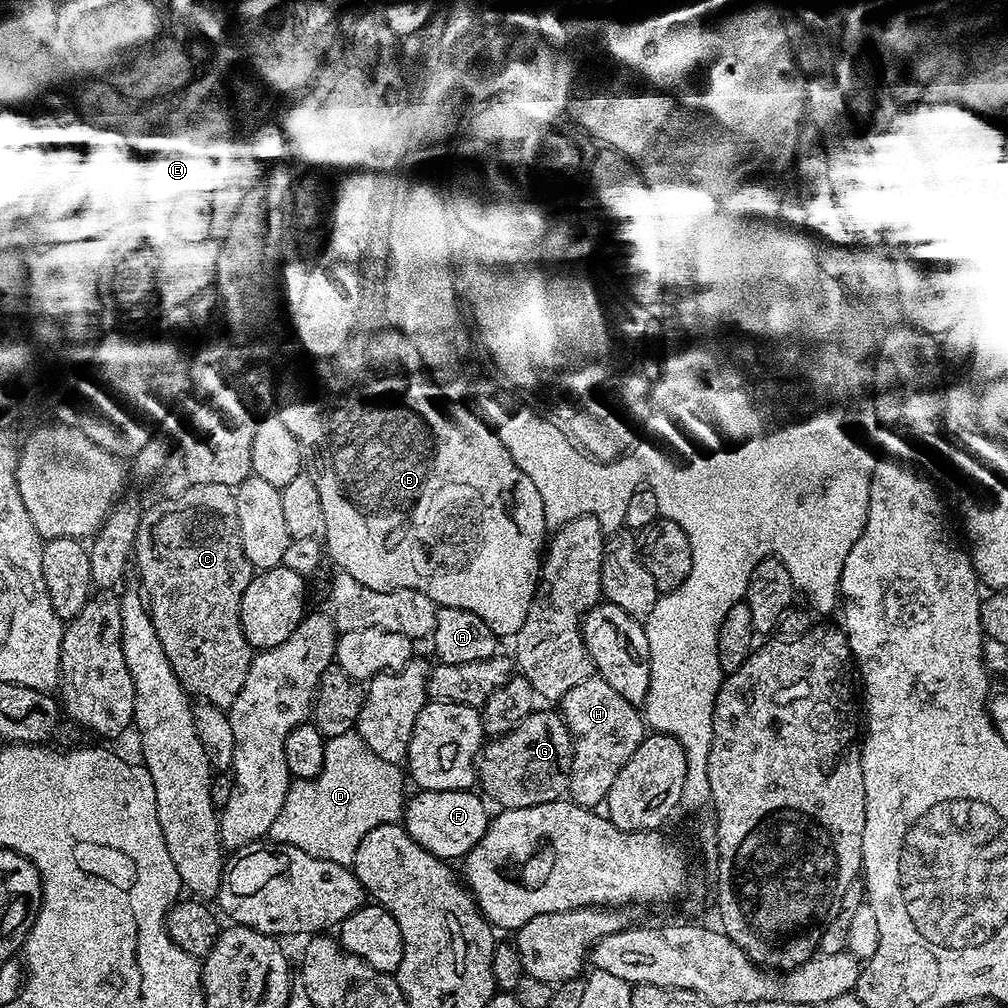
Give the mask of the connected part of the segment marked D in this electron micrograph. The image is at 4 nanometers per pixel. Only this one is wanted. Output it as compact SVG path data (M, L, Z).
M355 730L329 736L324 741L322 770L313 780L300 778L289 783L286 800L270 831L271 839L277 844L294 846L314 858L338 862L345 866L351 865L358 850L358 842L362 842L362 838L366 838L366 834L374 830L374 826L394 824L403 817L406 803L404 780L406 784L401 765L378 758L378 754L374 754L370 746L366 746L366 742Z

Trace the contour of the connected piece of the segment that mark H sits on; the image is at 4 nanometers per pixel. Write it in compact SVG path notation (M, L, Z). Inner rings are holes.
M599 674L589 676L586 682L574 686L574 690L566 693L558 701L558 711L574 737L574 755L567 795L573 804L595 809L605 803L610 786L614 786L614 778L618 778L618 770L622 770L622 766L630 762L630 754L634 754L634 750L638 750L638 746L643 742L646 721L641 709L635 704L626 702L626 698L622 698L622 694L618 694L618 690L614 690L614 686L610 686L610 682L603 680Z

